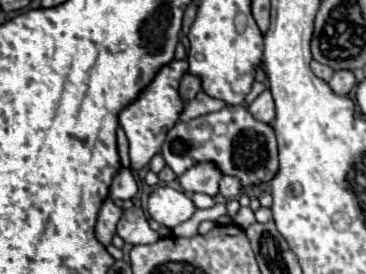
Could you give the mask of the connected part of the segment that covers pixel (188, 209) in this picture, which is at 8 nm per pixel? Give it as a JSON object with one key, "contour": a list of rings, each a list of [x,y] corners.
{"contour":[[[157,186],[147,200],[147,212],[161,226],[175,228],[177,224],[189,220],[195,212],[191,198],[169,186]]]}

